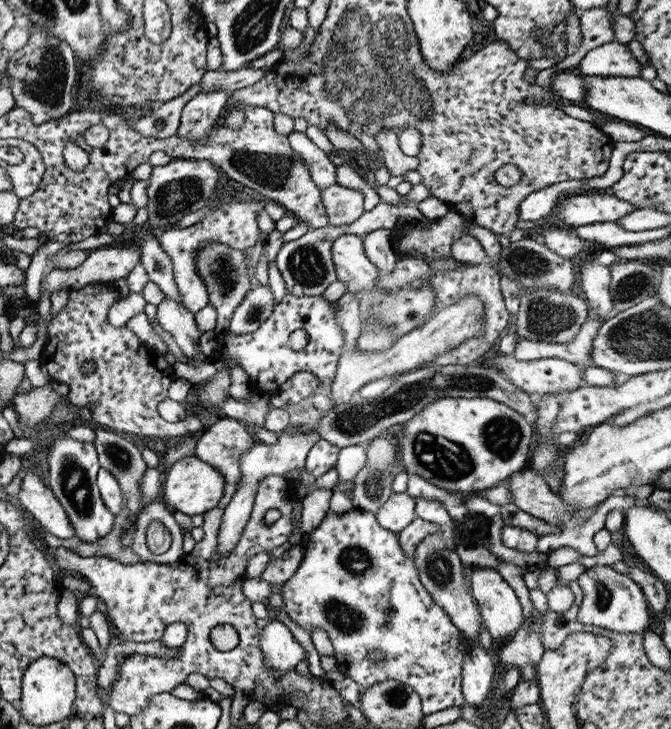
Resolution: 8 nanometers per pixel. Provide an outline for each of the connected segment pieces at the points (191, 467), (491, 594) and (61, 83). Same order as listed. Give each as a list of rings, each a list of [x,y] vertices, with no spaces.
[[[193,455],[179,459],[166,469],[161,488],[162,500],[168,509],[191,517],[211,510],[219,502],[224,493],[224,482],[216,468]]]
[[[475,567],[471,571],[471,593],[479,613],[491,638],[501,642],[503,638],[512,636],[523,622],[522,608],[514,591],[505,583],[505,580],[493,567]]]
[[[41,26],[33,27],[29,31],[28,44],[21,50],[10,52],[5,66],[15,107],[23,108],[31,116],[31,124],[37,126],[71,112],[71,88],[78,74],[69,46],[45,32]]]

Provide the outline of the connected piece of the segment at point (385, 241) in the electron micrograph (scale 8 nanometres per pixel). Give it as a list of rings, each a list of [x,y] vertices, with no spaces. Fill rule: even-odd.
[[[379,228],[361,237],[364,253],[369,262],[372,262],[378,270],[389,274],[398,259],[394,249],[392,230]]]

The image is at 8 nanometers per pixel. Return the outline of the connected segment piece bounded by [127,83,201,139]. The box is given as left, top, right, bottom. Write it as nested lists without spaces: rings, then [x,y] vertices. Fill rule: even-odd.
[[[199,83],[191,86],[189,90],[185,90],[185,93],[180,94],[181,96],[163,103],[149,116],[140,118],[136,122],[133,121],[133,123],[131,120],[127,121],[127,126],[146,137],[164,139],[175,135],[179,127],[181,109],[199,93],[199,89],[201,89]]]

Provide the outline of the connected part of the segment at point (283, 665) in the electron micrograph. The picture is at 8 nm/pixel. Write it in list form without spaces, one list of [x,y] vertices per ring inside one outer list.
[[[275,616],[261,630],[260,648],[261,653],[265,654],[264,665],[284,672],[294,668],[306,655],[299,643],[289,637],[287,626]]]

